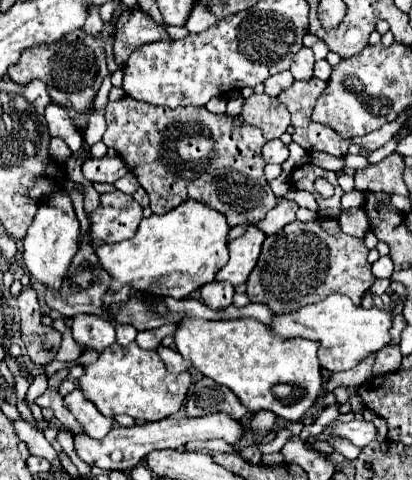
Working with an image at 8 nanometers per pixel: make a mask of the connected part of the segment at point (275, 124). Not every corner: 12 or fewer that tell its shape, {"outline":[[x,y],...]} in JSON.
{"outline":[[267,94],[243,102],[243,120],[261,128],[265,140],[289,126],[285,106]]}

